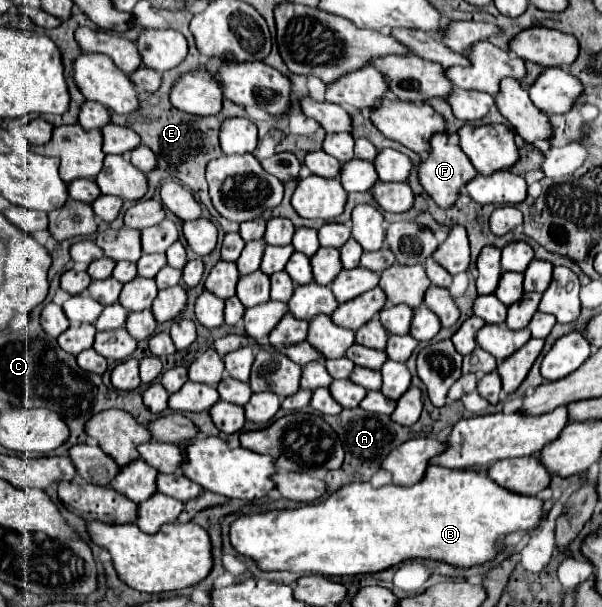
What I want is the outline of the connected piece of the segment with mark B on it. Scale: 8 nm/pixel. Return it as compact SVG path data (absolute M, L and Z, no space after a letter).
M430 465L424 477L412 487L384 485L376 489L370 483L348 483L328 493L328 497L318 503L240 515L230 525L230 545L236 549L236 553L256 563L260 571L294 571L302 575L316 573L324 577L338 577L378 573L416 557L470 567L496 555L496 539L500 535L510 531L530 531L540 525L542 517L544 509L538 497L512 493L470 469L464 471Z

